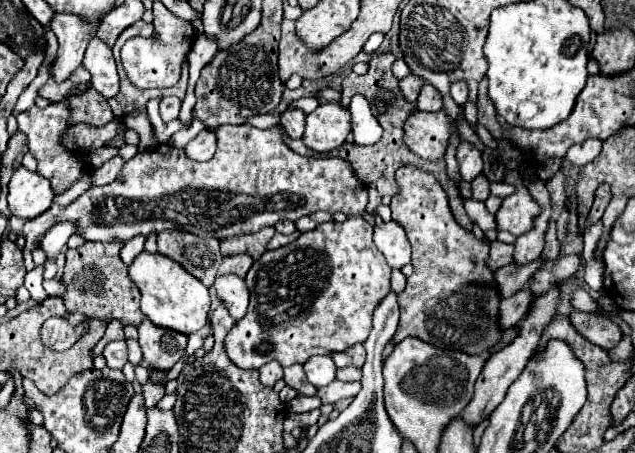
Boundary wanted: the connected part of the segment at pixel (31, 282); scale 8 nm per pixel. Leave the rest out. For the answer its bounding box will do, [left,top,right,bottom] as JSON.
[25,266,47,302]

